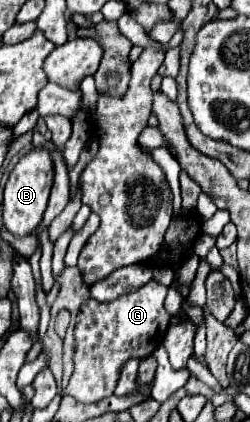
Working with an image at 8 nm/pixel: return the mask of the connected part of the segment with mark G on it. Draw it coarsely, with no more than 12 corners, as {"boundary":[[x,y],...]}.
{"boundary":[[167,287],[89,299],[65,395],[113,395],[119,369],[163,341]]}

